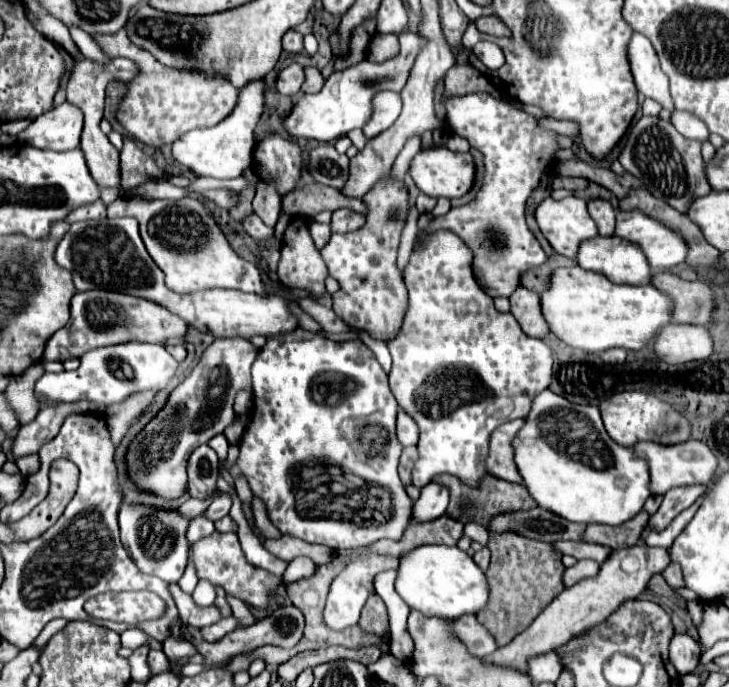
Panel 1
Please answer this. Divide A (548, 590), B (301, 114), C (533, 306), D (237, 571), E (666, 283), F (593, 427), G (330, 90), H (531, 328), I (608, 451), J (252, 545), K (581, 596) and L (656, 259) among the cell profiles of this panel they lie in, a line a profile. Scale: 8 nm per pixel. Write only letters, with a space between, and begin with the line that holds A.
A
B G
C H
D
E
F I
J
K
L

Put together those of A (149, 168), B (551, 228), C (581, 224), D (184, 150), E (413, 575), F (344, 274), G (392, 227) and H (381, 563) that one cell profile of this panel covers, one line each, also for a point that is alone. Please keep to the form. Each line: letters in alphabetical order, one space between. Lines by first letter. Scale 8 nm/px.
A
B C
D
E
F G
H

